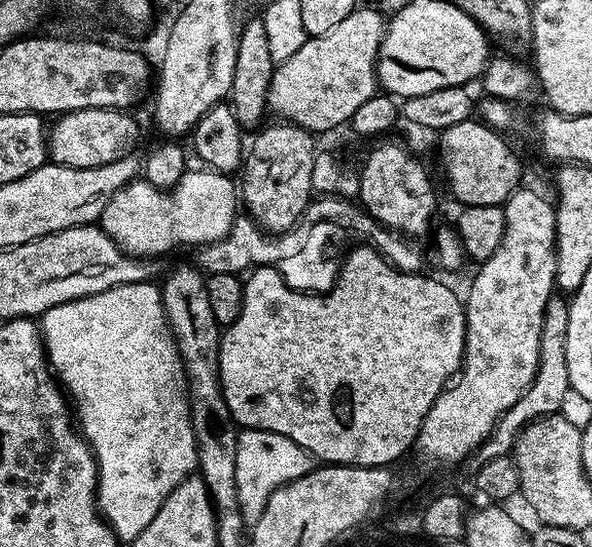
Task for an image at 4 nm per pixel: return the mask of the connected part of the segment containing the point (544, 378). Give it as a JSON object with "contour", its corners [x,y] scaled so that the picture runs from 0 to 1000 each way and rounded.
{"contour":[[[936,537],[922,552],[922,574],[916,581],[916,633],[912,634],[912,660],[905,687],[895,698],[895,706],[848,757],[848,764],[838,773],[838,782],[826,795],[823,804],[811,814],[807,834],[813,843],[826,841],[836,834],[856,834],[863,828],[872,803],[878,799],[878,788],[895,771],[902,771],[917,761],[938,761],[949,742],[949,728],[956,713],[963,709],[963,676],[956,676],[956,601],[963,590],[959,572],[959,548],[951,539]]]}

